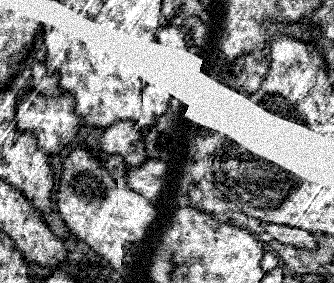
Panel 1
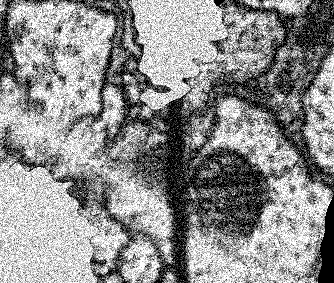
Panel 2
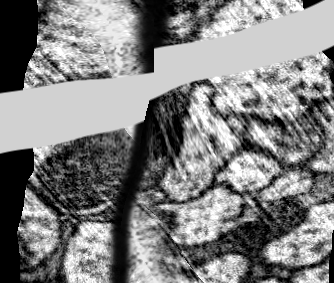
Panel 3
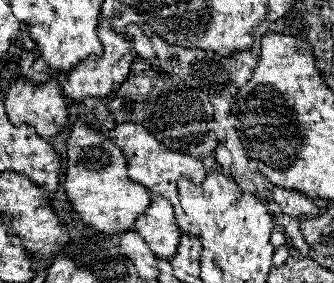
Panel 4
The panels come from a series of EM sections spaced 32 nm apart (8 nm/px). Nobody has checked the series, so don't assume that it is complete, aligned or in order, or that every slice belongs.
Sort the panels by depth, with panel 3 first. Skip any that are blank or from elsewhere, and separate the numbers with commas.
3, 2, 1, 4

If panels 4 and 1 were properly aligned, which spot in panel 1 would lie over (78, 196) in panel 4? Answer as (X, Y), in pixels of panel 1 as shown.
(72, 216)

